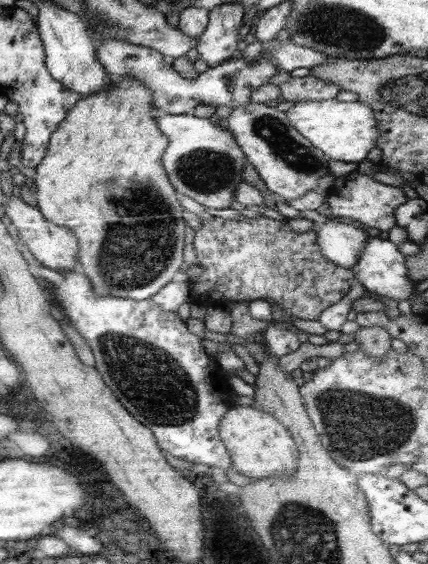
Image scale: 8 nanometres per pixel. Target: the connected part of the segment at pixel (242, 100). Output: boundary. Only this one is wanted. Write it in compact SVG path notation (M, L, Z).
M111 37L104 38L97 43L98 61L107 72L107 77L113 83L121 82L123 78L133 78L133 80L143 82L153 93L153 106L161 109L163 114L191 115L195 107L200 104L215 107L215 109L219 106L235 108L247 105L253 89L270 84L273 75L280 70L265 53L261 52L259 61L252 65L243 58L231 58L219 66L209 67L197 78L189 80L189 78L183 78L158 50Z

